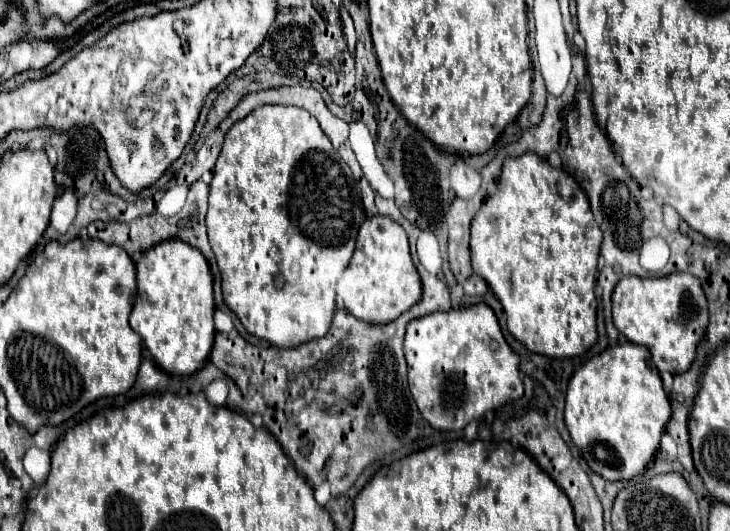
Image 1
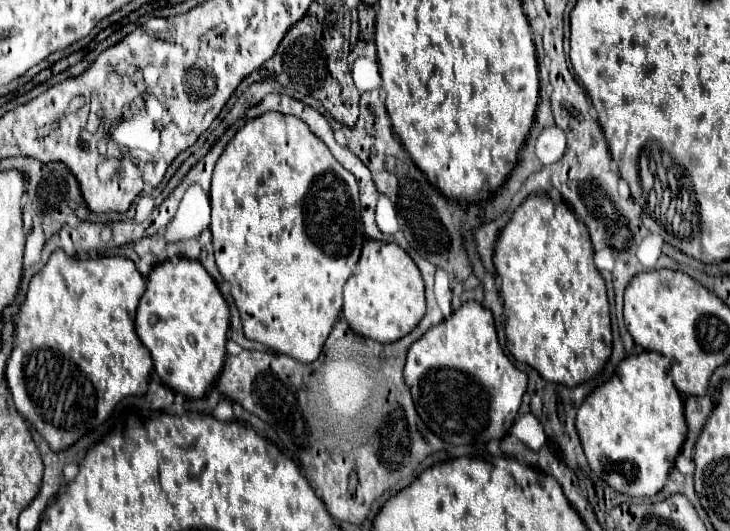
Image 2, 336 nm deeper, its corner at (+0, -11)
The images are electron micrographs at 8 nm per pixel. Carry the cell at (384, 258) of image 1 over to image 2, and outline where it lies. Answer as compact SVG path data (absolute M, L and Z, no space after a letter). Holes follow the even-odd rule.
M366 241L356 271L342 287L342 311L348 325L362 337L392 343L408 335L426 311L422 275L412 257L396 243Z

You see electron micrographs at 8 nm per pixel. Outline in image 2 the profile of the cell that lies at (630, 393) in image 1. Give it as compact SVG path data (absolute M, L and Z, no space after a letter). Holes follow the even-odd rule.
M654 351L624 357L612 379L582 401L576 431L588 465L600 479L618 475L622 477L618 491L632 497L656 495L664 487L686 439L684 403L672 383L668 359Z

